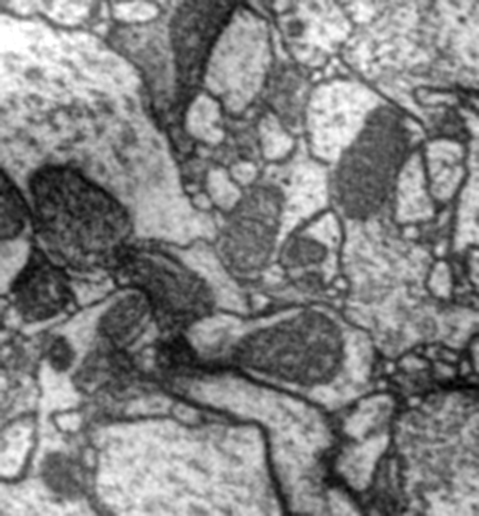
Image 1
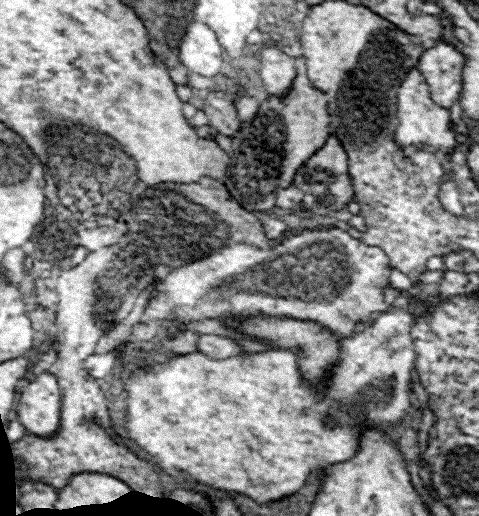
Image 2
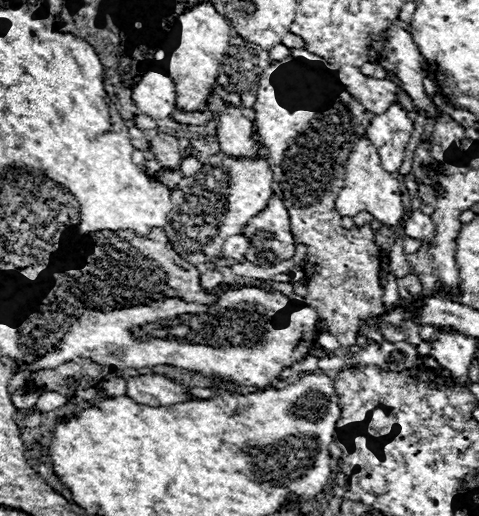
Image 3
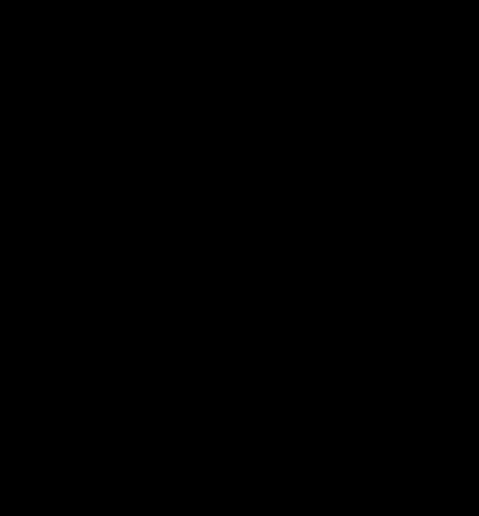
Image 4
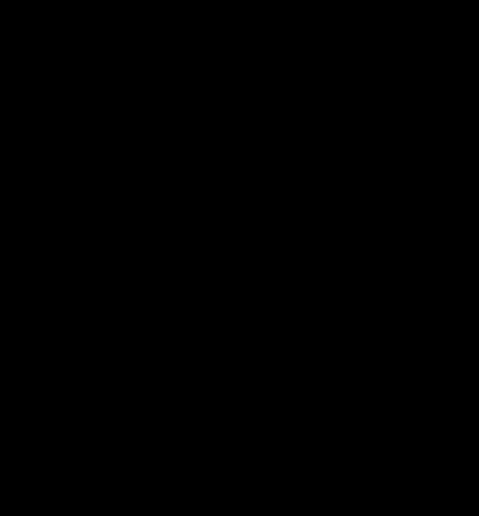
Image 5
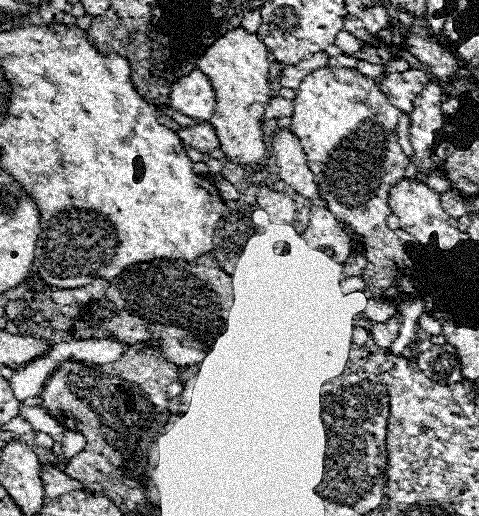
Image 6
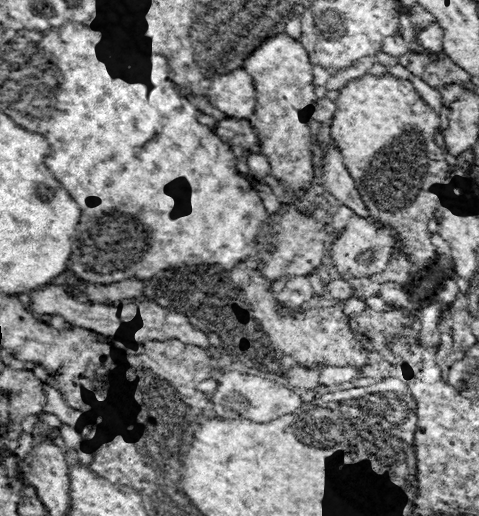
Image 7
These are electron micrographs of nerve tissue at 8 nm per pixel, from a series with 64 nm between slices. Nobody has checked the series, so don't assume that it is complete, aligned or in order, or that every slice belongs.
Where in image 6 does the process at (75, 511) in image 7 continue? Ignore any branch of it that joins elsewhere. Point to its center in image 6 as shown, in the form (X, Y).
(69, 507)

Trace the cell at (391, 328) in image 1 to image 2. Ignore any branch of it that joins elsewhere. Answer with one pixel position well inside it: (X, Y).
(359, 60)

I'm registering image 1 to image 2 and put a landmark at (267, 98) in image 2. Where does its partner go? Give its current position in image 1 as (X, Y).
(267, 172)

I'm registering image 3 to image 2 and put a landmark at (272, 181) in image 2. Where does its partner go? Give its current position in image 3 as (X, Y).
(212, 230)

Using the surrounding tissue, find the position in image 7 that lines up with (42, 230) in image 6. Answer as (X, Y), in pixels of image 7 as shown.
(78, 223)

